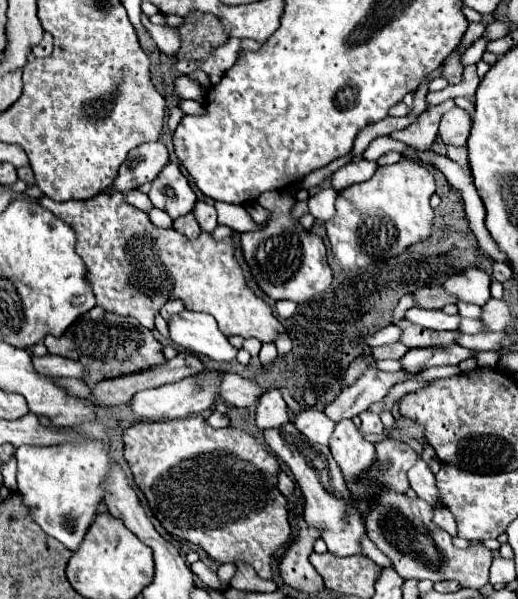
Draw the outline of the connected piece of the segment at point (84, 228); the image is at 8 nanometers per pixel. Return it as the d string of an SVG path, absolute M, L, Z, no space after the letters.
M106 190L90 200L72 200L72 202L54 202L48 196L38 198L38 204L48 208L62 222L70 224L76 232L76 252L88 266L88 278L96 294L98 306L118 316L134 316L144 328L154 330L154 316L170 298L180 298L188 310L206 312L216 318L218 328L224 336L242 336L256 338L260 342L276 342L286 328L272 316L272 308L260 300L248 286L242 276L242 270L234 258L232 238L214 242L208 232L202 232L200 238L188 240L174 228L158 228L150 224L146 212L130 206L124 196L116 190Z

